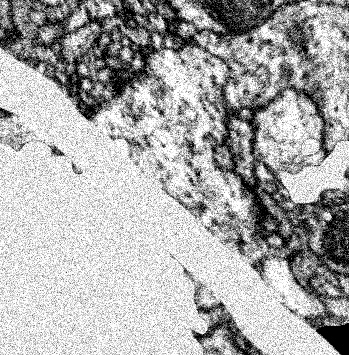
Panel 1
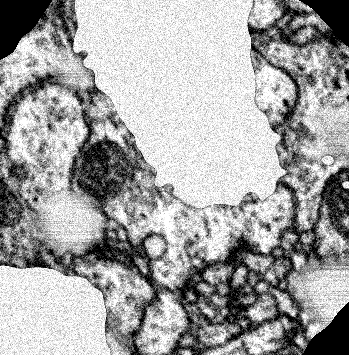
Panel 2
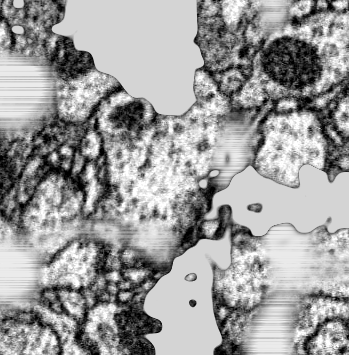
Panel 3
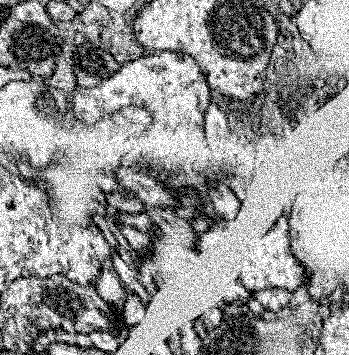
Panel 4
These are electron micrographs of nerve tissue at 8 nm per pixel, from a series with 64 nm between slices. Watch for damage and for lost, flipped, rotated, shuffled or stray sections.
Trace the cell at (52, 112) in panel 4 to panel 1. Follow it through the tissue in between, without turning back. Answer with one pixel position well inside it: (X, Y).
(288, 140)

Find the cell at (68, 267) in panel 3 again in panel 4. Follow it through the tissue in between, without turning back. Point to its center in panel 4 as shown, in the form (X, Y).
(265, 261)

